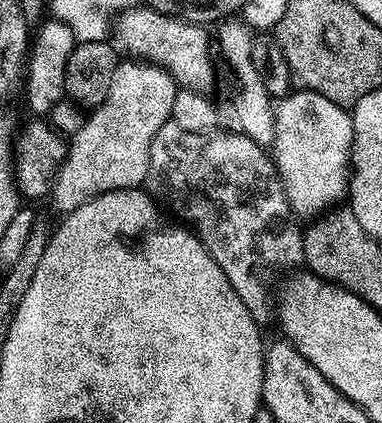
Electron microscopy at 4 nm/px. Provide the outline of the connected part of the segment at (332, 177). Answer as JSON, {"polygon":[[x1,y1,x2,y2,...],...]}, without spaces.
{"polygon":[[297,89,291,90,290,94,284,98,277,100,274,109,274,142,272,144,272,158,274,166,277,170,277,178,280,180,281,189,286,195,286,203,291,212,295,216,298,215,314,215,310,217,318,217,323,213,331,210,335,205,347,198,348,184,350,181,350,173,352,164,350,162,350,152,354,149,354,121,351,112,345,107,336,105,336,101,328,101,328,97,320,97,320,93,312,93,311,91,299,91]]}

